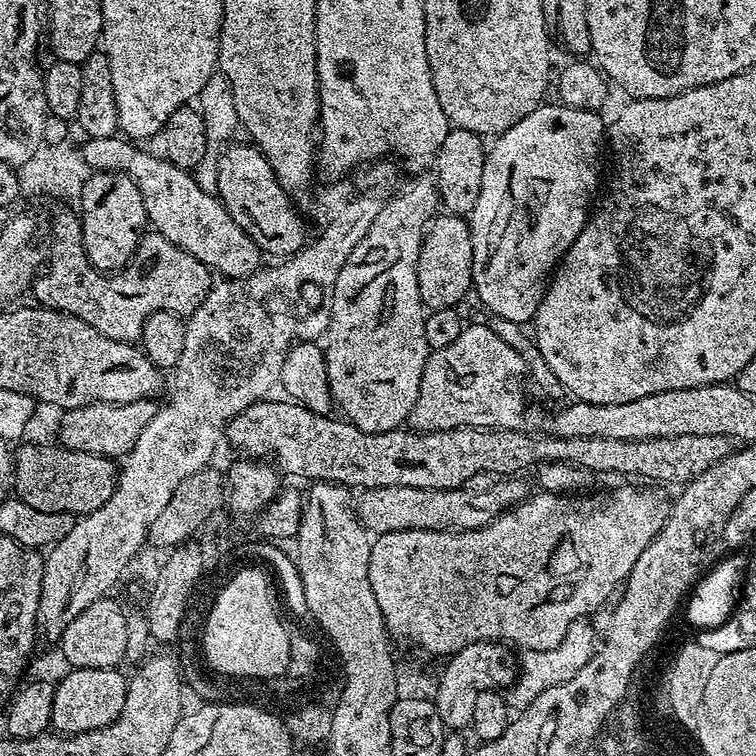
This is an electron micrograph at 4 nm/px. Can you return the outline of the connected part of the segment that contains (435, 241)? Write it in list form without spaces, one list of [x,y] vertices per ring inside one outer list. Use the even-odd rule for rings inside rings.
[[[440,214],[424,230],[418,258],[418,294],[425,309],[456,308],[472,287],[472,229],[462,216]]]

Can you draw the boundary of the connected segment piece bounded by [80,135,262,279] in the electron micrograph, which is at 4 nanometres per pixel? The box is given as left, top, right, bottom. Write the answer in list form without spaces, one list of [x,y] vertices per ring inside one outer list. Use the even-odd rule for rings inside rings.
[[[115,135],[89,137],[80,148],[85,165],[95,171],[126,172],[138,186],[146,206],[149,225],[170,242],[182,246],[211,271],[227,279],[248,276],[262,264],[262,253],[256,243],[230,217],[225,206],[213,193],[202,190],[193,173],[174,166],[169,160],[136,148],[129,139]]]

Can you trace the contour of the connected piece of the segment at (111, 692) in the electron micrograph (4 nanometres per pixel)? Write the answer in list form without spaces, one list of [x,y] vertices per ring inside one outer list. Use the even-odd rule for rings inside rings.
[[[119,667],[114,668],[72,668],[59,681],[55,681],[53,692],[51,727],[60,734],[73,732],[89,732],[109,724],[122,710],[122,702],[126,702],[128,682],[125,673],[120,673]]]

